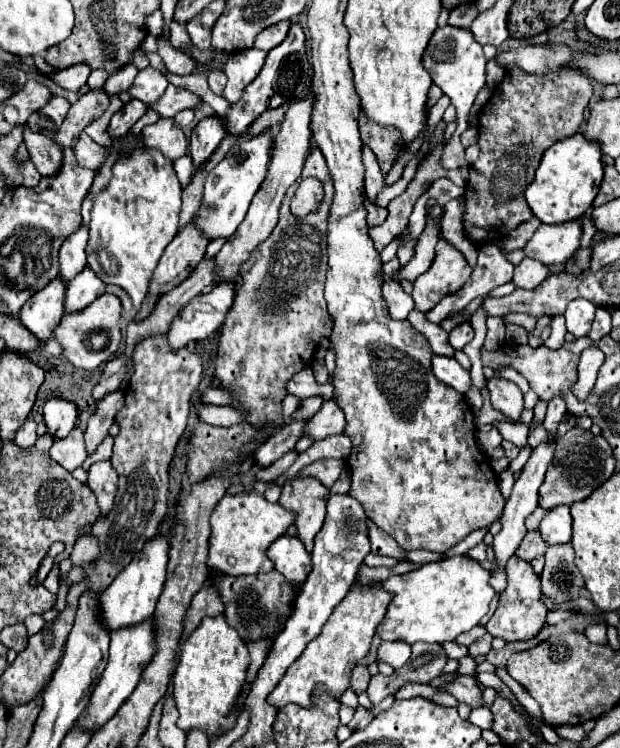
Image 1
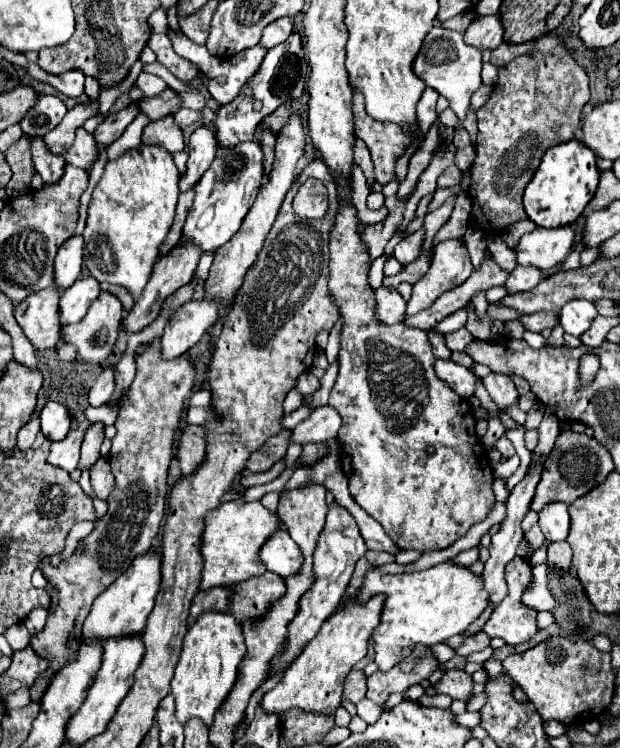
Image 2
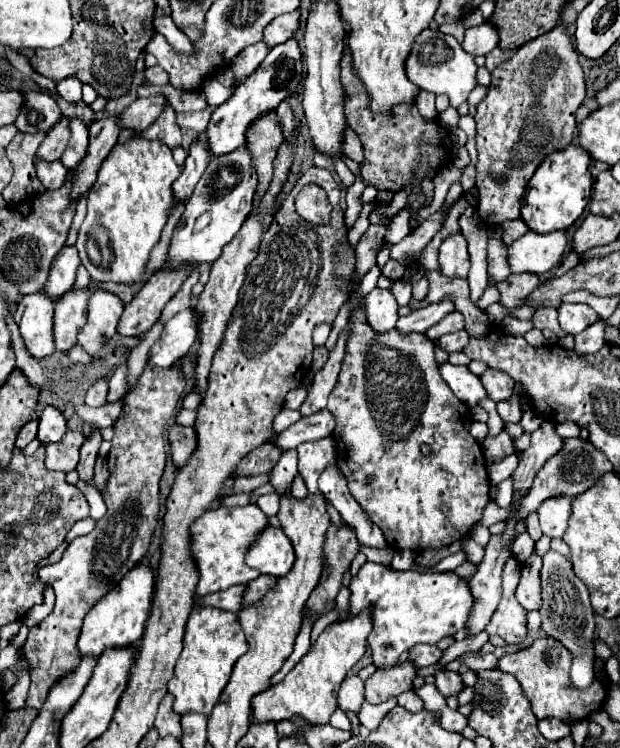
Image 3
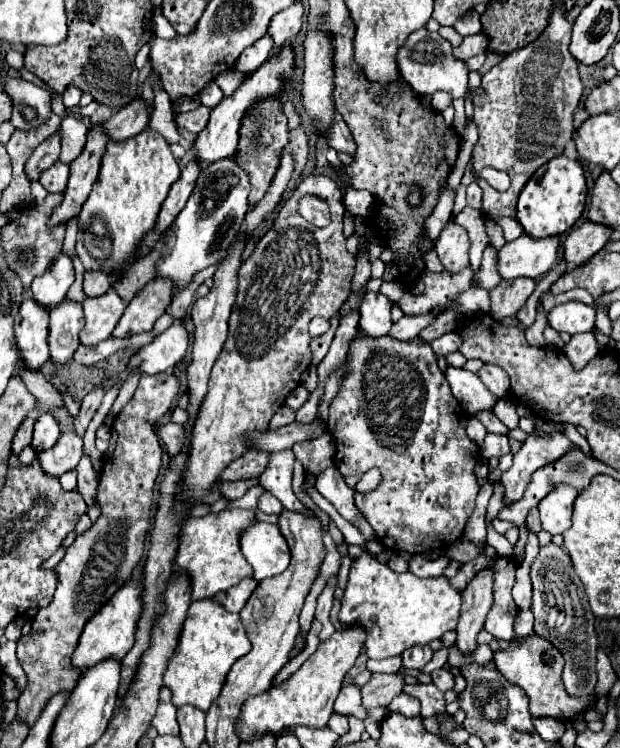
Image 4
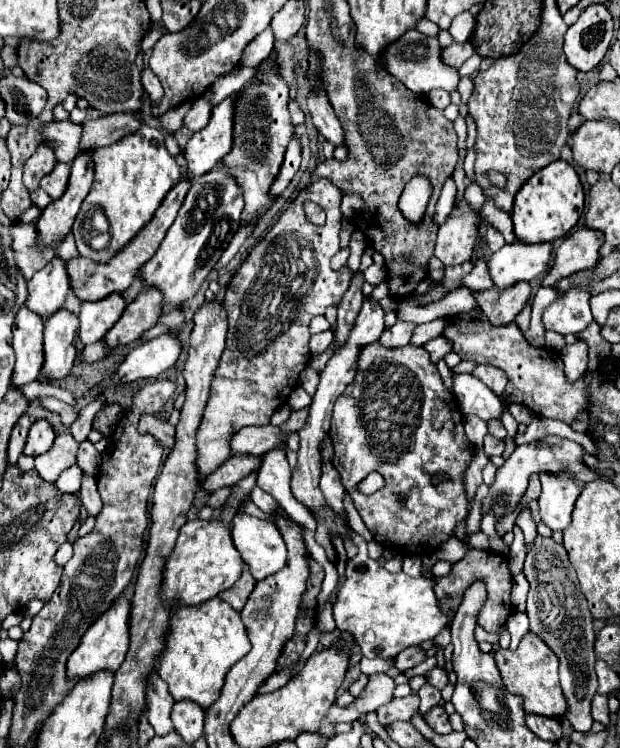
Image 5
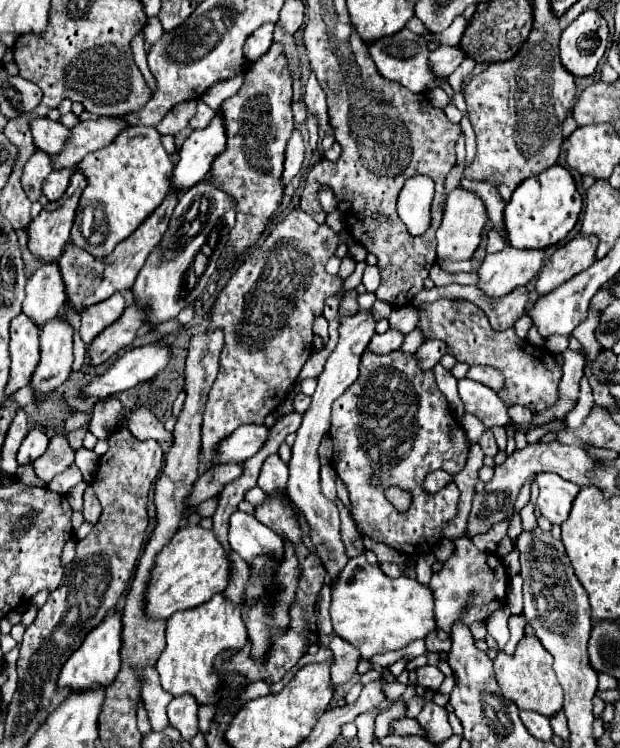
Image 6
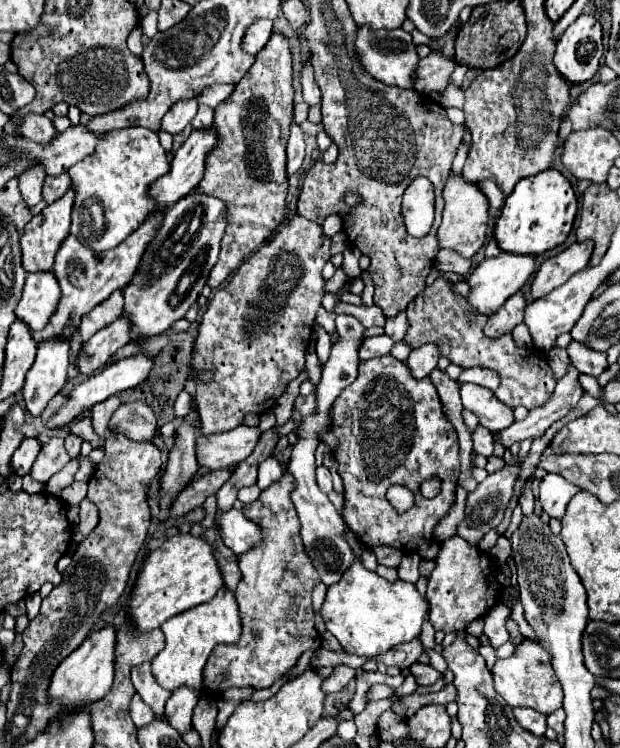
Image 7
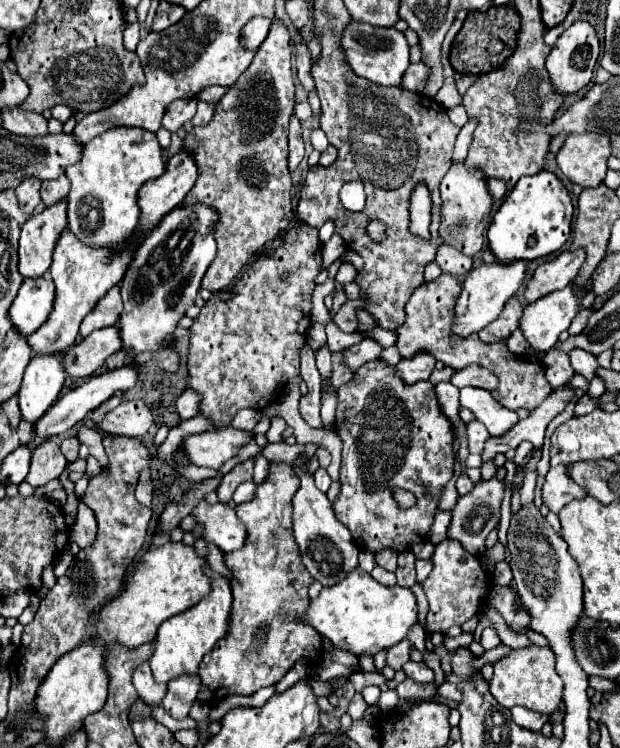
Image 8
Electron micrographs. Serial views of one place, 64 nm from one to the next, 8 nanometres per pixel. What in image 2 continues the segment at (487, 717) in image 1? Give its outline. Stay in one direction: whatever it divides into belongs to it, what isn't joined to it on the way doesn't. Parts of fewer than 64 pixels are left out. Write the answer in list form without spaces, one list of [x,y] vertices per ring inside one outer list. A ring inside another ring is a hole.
[[[462,712],[462,714],[454,714],[454,720],[460,726],[472,728],[472,726],[478,726],[480,724],[480,714],[478,712]]]

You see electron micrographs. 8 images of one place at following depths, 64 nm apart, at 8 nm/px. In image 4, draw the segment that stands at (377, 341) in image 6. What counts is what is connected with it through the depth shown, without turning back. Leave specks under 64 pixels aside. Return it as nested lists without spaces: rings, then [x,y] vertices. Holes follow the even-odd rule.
[[[418,314],[418,316],[402,316],[396,324],[392,324],[388,336],[396,340],[412,340],[418,336],[420,330],[424,330],[434,320],[432,314]]]

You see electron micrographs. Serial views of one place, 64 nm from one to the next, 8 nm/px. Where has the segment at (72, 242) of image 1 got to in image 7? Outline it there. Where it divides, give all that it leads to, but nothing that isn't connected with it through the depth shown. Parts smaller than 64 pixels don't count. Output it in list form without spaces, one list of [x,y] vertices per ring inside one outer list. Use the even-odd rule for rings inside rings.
[[[52,272],[28,274],[20,304],[16,306],[16,318],[24,320],[32,332],[42,330],[50,316],[56,312],[60,300],[60,286]]]

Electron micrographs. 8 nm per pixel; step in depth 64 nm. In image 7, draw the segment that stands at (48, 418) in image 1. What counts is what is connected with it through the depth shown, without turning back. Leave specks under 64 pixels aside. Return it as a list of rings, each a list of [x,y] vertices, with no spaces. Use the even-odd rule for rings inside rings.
[[[26,438],[20,448],[14,452],[10,464],[12,464],[12,472],[16,476],[26,476],[30,472],[32,462],[36,460],[36,454],[40,452],[40,444],[36,438]]]

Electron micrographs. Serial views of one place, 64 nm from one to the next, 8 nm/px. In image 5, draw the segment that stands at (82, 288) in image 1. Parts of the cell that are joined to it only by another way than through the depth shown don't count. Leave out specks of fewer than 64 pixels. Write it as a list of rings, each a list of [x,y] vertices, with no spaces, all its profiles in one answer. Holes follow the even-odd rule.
[[[68,310],[48,316],[44,322],[44,364],[40,380],[62,380],[76,360],[76,336],[80,320]]]

